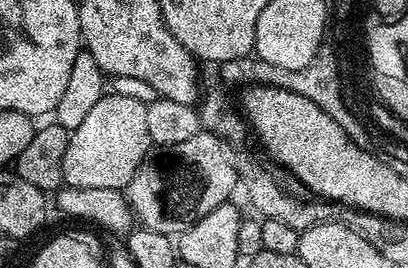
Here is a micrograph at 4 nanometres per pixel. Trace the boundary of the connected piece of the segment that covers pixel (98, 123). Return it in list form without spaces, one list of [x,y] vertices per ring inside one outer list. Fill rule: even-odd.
[[[108,92],[102,100],[98,100],[98,104],[94,104],[94,108],[86,115],[86,120],[82,120],[82,124],[78,124],[78,128],[69,133],[66,160],[62,164],[64,181],[67,185],[78,188],[114,188],[123,191],[149,154],[145,103],[130,100],[130,96]]]

